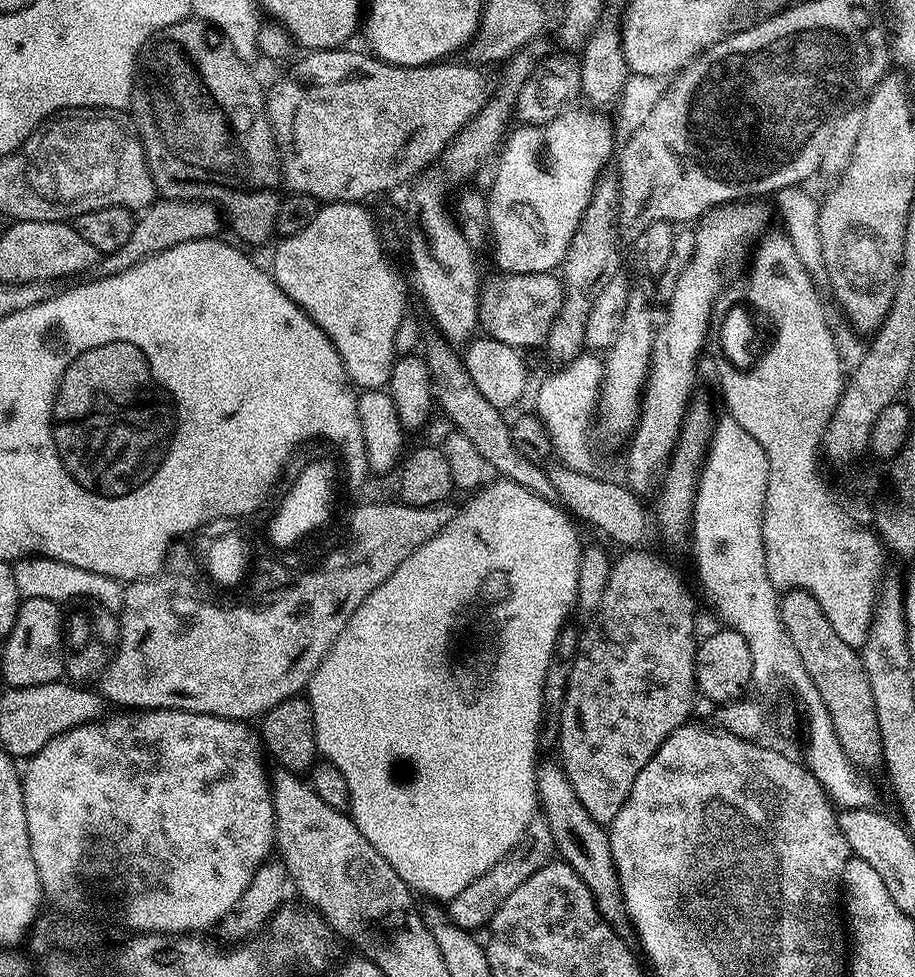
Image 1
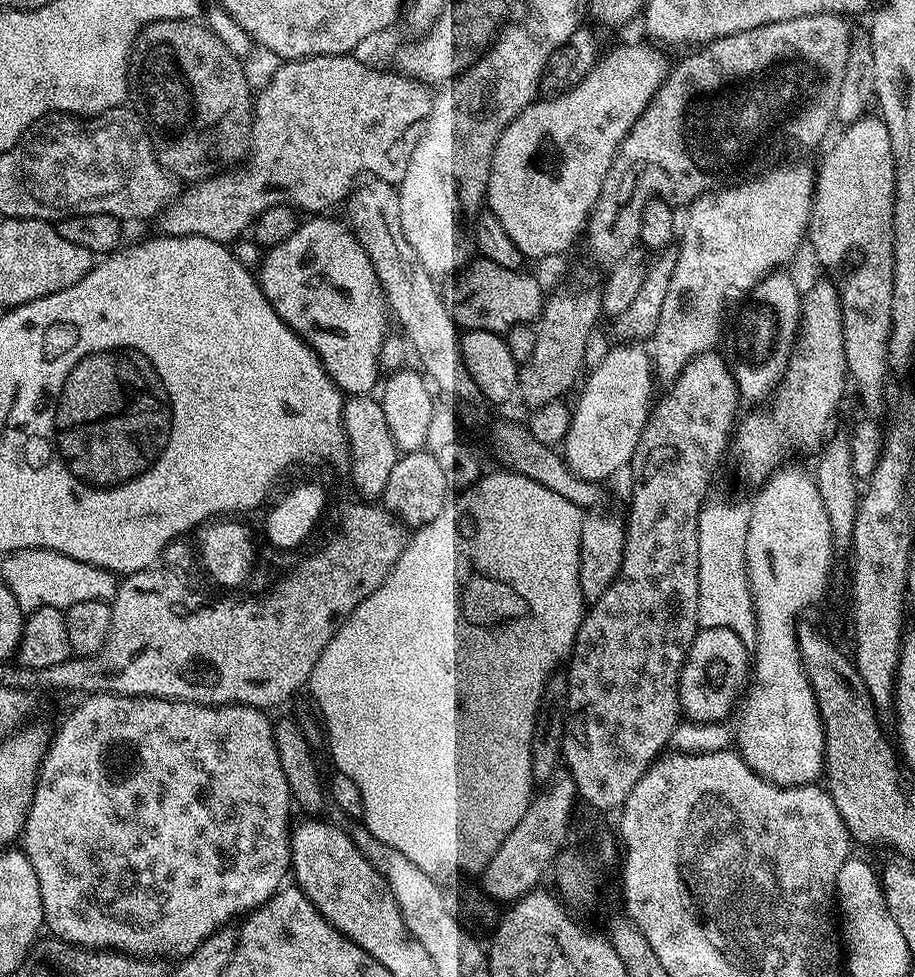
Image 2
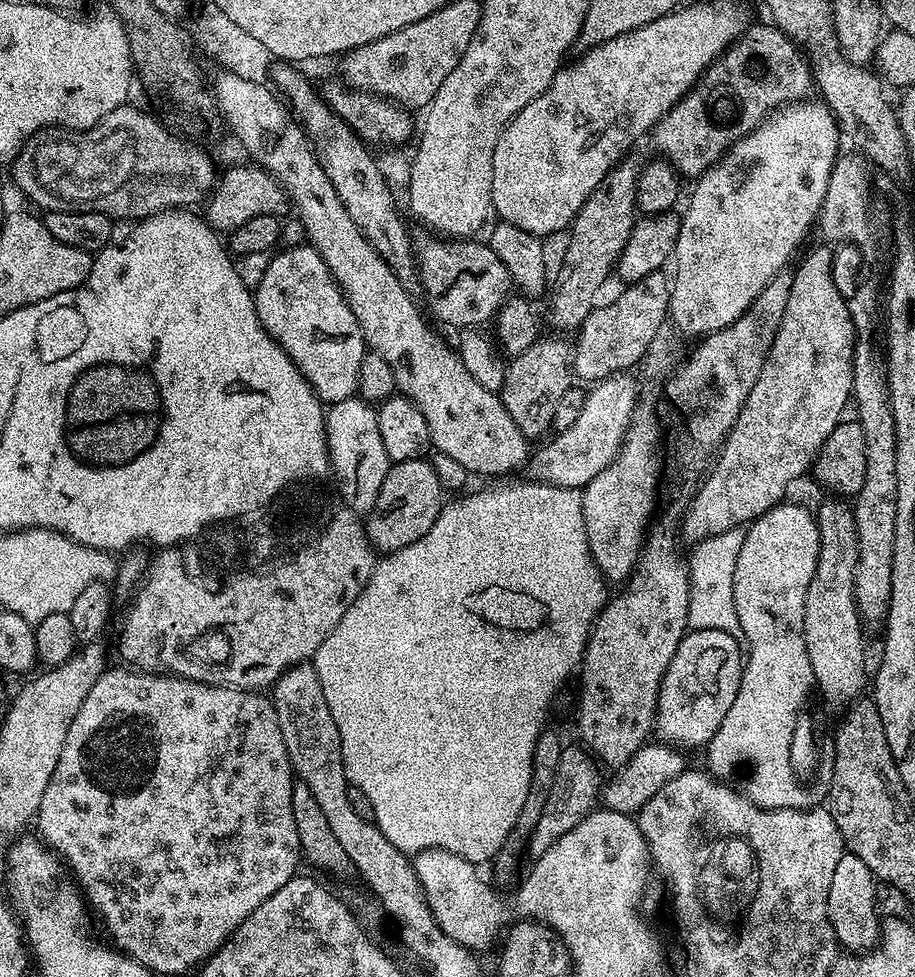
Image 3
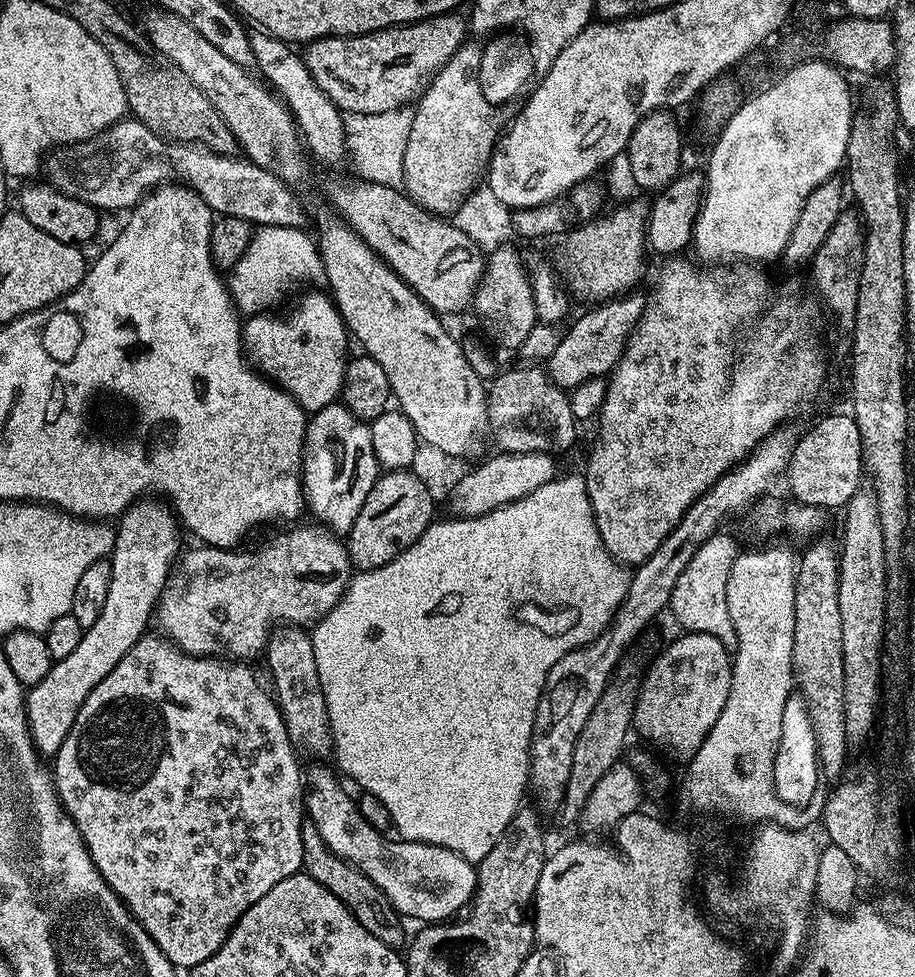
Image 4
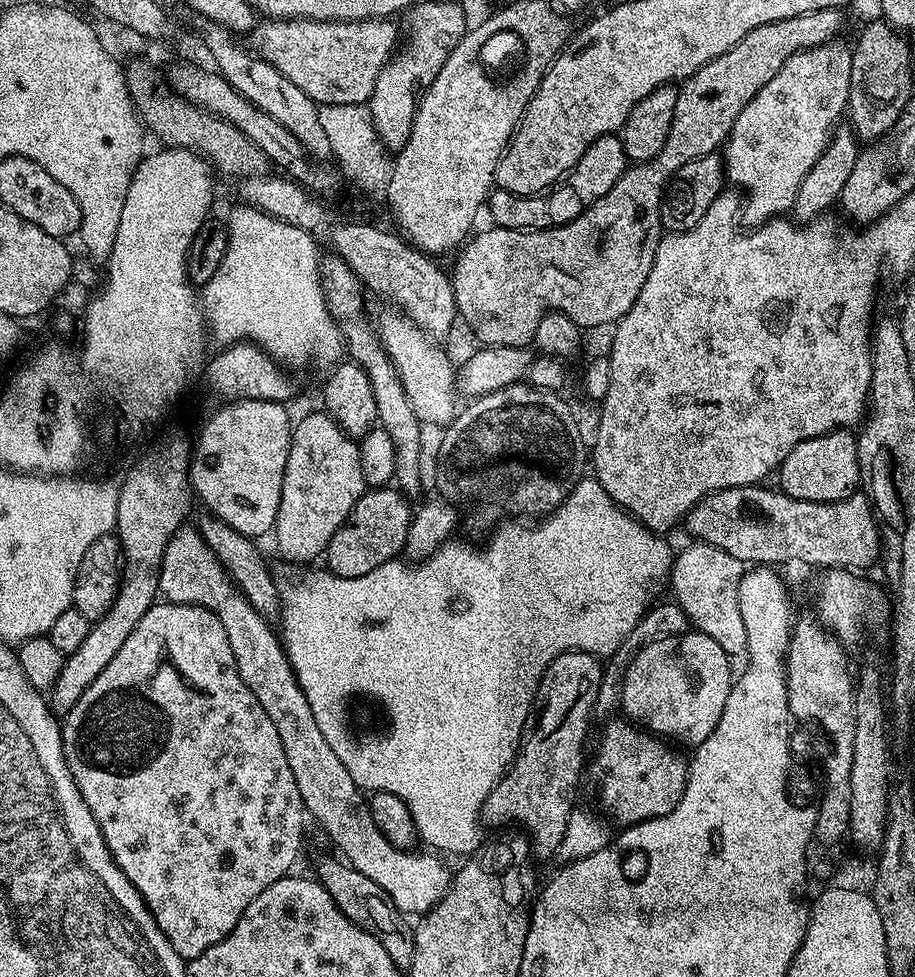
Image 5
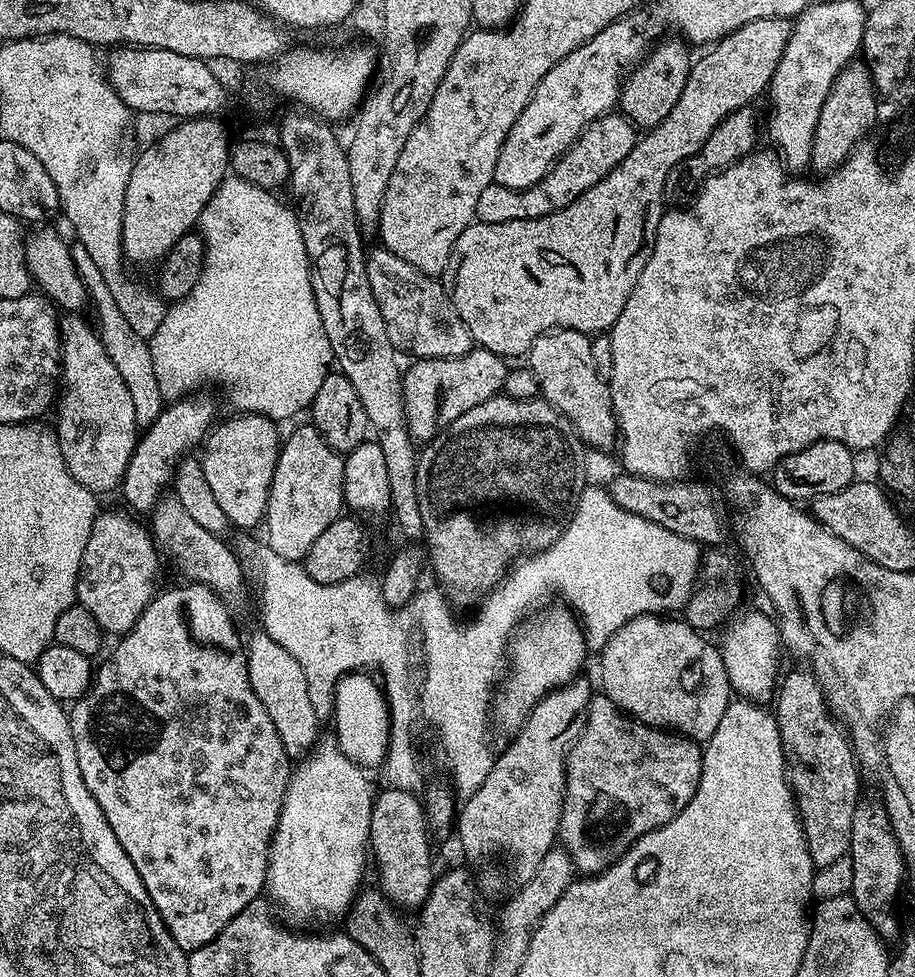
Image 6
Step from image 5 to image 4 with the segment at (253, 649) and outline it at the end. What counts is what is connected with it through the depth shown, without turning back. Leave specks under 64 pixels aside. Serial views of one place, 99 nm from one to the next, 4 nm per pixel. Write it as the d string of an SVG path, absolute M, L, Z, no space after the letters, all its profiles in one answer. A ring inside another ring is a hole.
M324 766L312 767L316 768L309 772L307 769L306 791L302 796L307 819L318 826L322 842L326 842L338 858L353 864L382 890L397 913L400 911L412 920L424 920L420 922L447 922L471 905L472 894L476 891L476 873L469 860L442 846L403 838L384 840L385 833L362 818L359 803L336 781L337 773L320 768Z

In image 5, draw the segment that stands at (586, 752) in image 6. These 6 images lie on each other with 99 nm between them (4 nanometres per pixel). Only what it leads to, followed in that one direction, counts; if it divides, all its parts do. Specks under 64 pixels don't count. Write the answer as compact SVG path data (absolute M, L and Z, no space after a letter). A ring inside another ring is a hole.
M616 719L605 723L609 724L592 760L592 776L596 779L596 796L604 807L603 815L613 816L620 826L627 826L670 814L686 790L688 760L680 757L675 747L667 748L667 743L653 733L627 719Z

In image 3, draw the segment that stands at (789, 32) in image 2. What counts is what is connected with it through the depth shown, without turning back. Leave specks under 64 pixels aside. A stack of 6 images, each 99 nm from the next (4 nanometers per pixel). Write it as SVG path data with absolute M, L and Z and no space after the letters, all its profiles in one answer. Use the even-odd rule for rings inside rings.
M755 24L745 28L744 33L724 49L724 53L708 67L696 85L658 121L650 133L650 141L660 151L657 153L666 158L681 177L698 178L706 169L717 164L737 140L754 131L776 109L813 95L814 73L805 53L775 24ZM625 158L611 168L598 182L594 194L586 198L582 210L572 219L567 233L568 245L564 248L564 265L555 269L550 284L552 301L548 304L548 320L560 334L575 333L585 318L592 313L597 303L600 287L613 275L616 263L632 233L632 226L638 219L636 189L640 183L641 165L631 158ZM572 232L572 233L571 233ZM596 300L596 301L595 301Z

